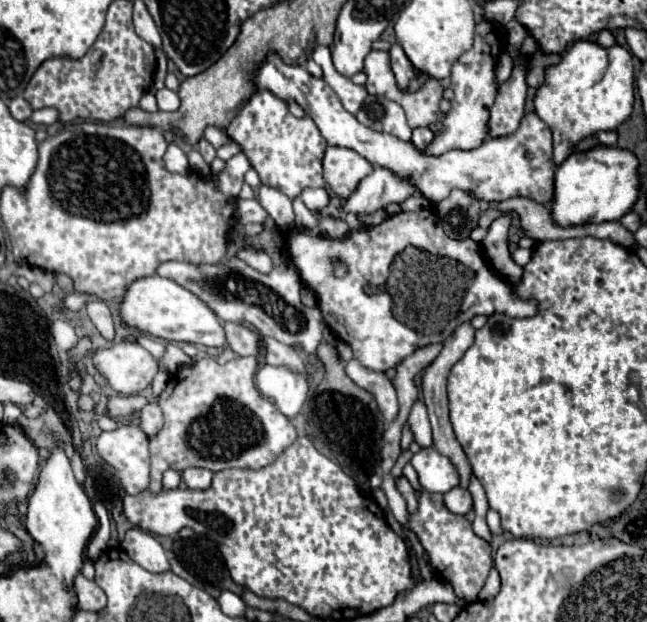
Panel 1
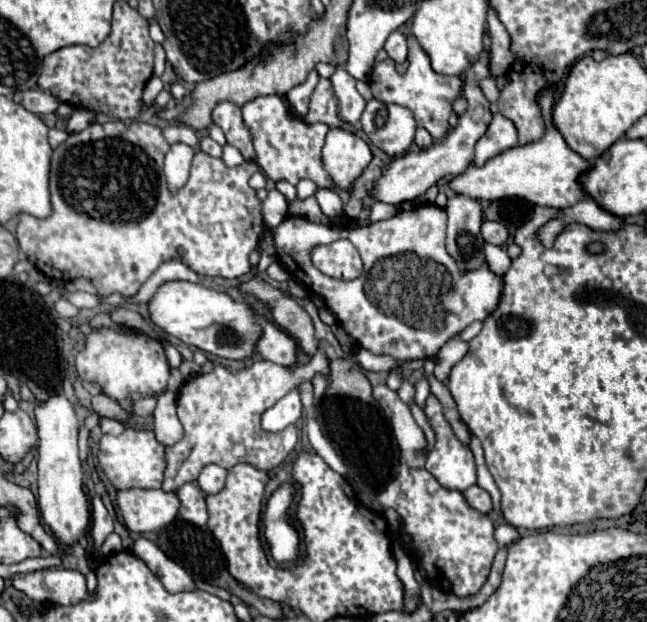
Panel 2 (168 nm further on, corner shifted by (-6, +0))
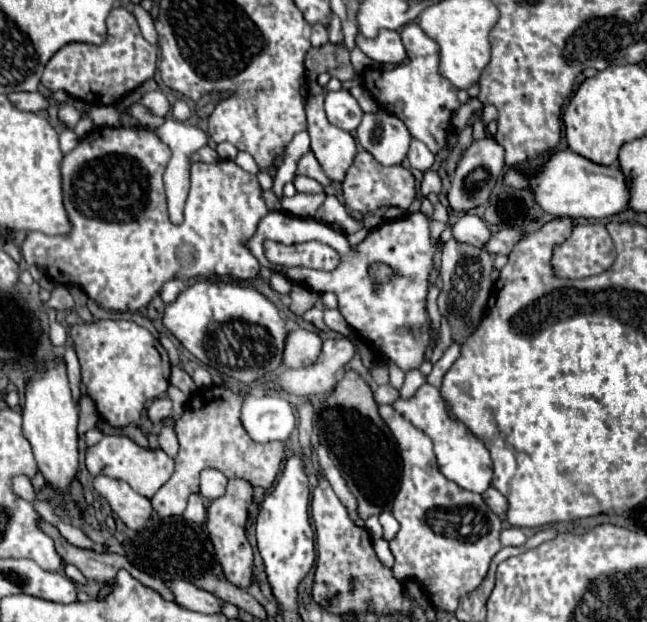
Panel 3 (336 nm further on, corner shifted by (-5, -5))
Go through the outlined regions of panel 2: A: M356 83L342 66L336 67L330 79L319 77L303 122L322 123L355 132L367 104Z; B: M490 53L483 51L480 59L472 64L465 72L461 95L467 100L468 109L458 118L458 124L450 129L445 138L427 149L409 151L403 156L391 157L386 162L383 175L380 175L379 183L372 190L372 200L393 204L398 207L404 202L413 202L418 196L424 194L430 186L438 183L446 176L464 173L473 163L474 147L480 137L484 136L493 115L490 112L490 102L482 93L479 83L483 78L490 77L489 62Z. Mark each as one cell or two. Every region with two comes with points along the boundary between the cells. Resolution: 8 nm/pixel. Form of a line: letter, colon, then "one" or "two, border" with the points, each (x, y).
A: two, border (329, 79), (336, 101), (336, 114), (345, 122), (356, 127)
B: one

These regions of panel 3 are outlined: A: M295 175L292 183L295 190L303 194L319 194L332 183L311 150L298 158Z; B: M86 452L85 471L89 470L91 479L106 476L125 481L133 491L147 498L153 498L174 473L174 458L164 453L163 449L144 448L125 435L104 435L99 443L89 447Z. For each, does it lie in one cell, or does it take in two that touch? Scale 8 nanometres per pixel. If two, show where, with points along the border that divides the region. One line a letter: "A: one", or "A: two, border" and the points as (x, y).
A: two, border (296, 176), (304, 175), (314, 178), (323, 187)
B: one

